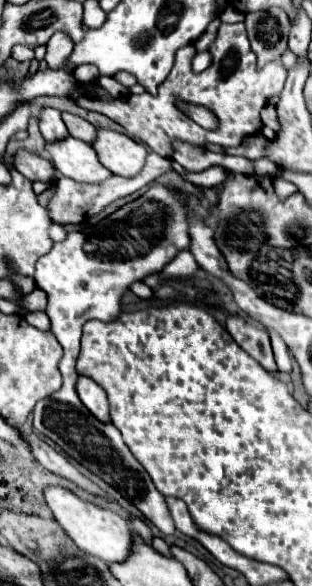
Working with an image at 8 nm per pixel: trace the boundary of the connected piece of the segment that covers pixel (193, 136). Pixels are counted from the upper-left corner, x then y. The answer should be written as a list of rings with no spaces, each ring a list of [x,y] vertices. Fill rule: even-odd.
[[[221,24],[217,38],[209,46],[209,52],[213,56],[213,62],[207,70],[201,74],[195,74],[191,70],[191,58],[193,54],[185,48],[177,52],[175,66],[167,80],[159,86],[157,96],[139,94],[139,96],[123,96],[117,100],[101,100],[91,96],[77,98],[79,106],[105,114],[117,124],[121,124],[133,138],[147,144],[153,152],[163,157],[171,157],[172,142],[175,139],[186,141],[196,146],[204,146],[204,143],[217,144],[224,147],[237,147],[241,144],[243,136],[253,136],[261,130],[261,118],[259,112],[267,104],[267,98],[273,94],[279,94],[287,70],[281,66],[281,62],[265,64],[265,68],[257,68],[257,56],[249,46],[245,24]],[[183,100],[187,104],[205,106],[209,108],[217,120],[219,126],[215,130],[205,130],[199,124],[195,124],[179,106],[177,102]]]

